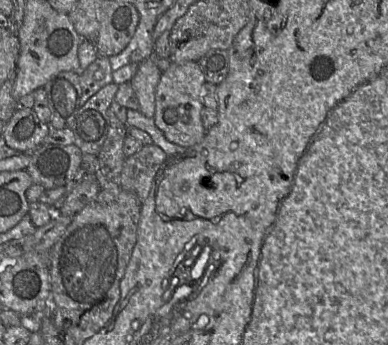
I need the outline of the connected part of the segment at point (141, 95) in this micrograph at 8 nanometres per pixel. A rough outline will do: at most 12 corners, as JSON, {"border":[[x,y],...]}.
{"border":[[148,58],[138,64],[129,82],[149,118],[161,73]]}

